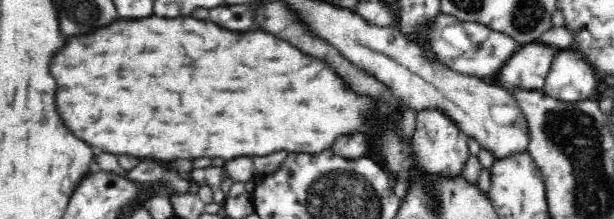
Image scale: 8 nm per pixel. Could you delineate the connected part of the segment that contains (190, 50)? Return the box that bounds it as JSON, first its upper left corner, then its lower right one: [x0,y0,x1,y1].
[51,16,375,160]

